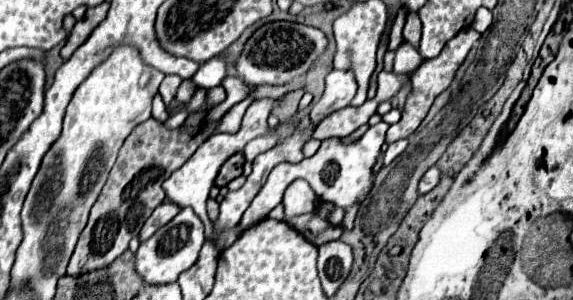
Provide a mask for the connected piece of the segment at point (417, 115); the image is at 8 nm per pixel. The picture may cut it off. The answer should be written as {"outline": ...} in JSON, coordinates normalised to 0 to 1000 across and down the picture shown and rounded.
{"outline":[[[824,93],[803,100],[803,107],[775,153],[775,167],[768,173],[768,187],[761,187],[761,193],[743,200],[743,207],[733,213],[733,227],[719,247],[719,307],[716,307],[712,327],[709,327],[709,347],[705,347],[705,367],[702,367],[702,393],[698,393],[698,407],[684,413],[684,420],[677,427],[677,440],[674,440],[674,473],[677,473],[677,480],[684,480],[684,473],[691,473],[691,467],[698,467],[698,460],[712,460],[716,447],[723,447],[723,433],[733,420],[733,407],[736,407],[740,387],[747,380],[747,367],[750,367],[757,327],[785,287],[785,273],[792,267],[796,233],[806,220],[806,207],[813,200],[820,160],[827,153],[827,140],[831,140],[834,127],[838,127],[838,113],[834,113],[831,100],[824,100]]]}

